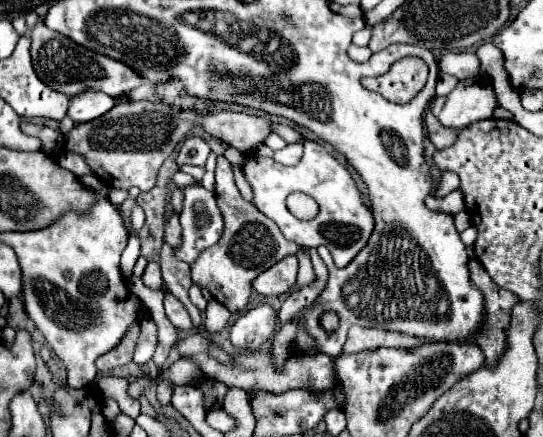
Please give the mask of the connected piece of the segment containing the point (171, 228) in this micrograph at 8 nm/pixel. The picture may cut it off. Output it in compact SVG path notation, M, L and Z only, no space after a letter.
M173 211L171 217L165 221L163 231L165 231L165 237L163 237L163 239L165 239L171 247L175 247L175 243L179 243L179 239L181 239L181 225L179 225L179 213L177 213L177 211Z

